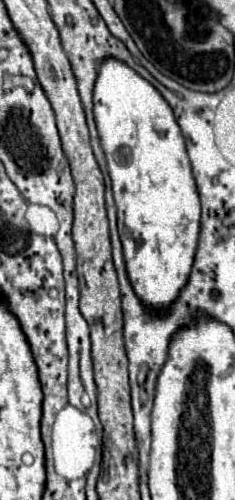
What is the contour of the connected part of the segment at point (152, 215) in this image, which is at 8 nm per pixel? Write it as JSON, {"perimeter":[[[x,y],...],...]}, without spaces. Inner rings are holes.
{"perimeter":[[[113,56],[99,64],[93,114],[113,184],[129,280],[143,304],[165,308],[189,278],[201,218],[181,128],[157,88]]]}

